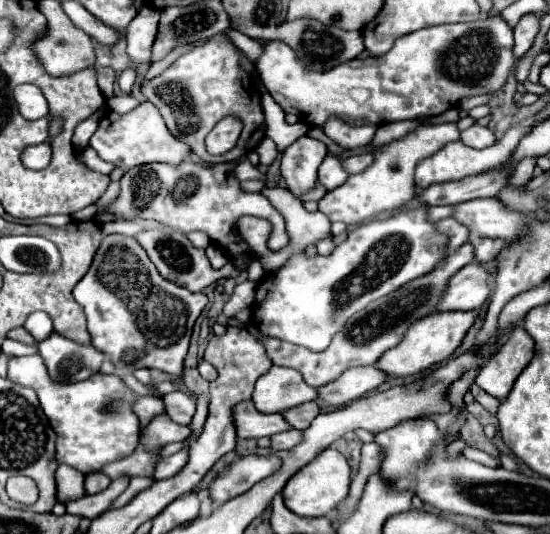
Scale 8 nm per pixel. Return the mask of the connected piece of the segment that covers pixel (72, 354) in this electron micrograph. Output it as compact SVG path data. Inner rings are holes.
M52 333L48 339L40 341L38 351L46 363L52 381L56 383L84 381L92 373L98 373L104 361L104 355L92 345L82 347L58 333Z

